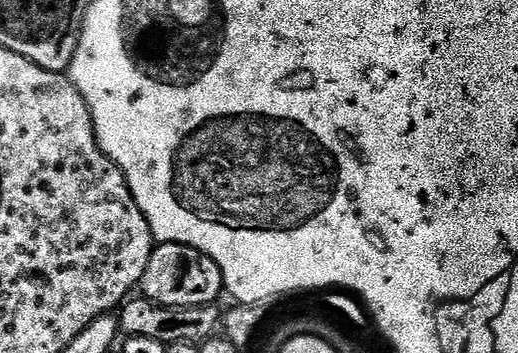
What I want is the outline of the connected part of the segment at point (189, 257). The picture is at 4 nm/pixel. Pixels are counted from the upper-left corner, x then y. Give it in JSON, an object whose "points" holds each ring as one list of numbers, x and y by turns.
{"points":[[159,243,148,258,140,292,145,299,151,300,159,308,176,306,204,306,215,303,223,295,222,271,208,254,187,244]]}

